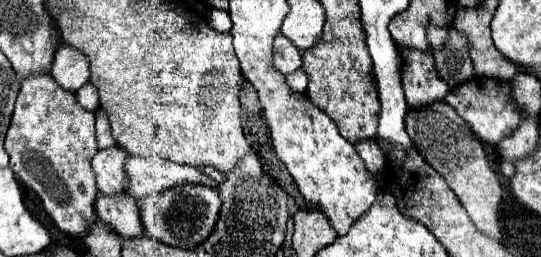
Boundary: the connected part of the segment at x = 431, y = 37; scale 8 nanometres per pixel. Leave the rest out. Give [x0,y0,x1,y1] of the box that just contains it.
[428,26,449,50]

